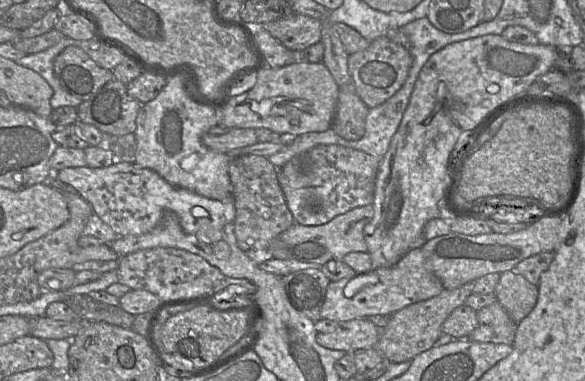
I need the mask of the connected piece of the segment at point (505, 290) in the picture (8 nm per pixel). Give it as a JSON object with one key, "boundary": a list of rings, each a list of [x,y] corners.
{"boundary":[[[513,270],[500,273],[494,293],[517,325],[532,311],[538,299],[538,287]]]}

